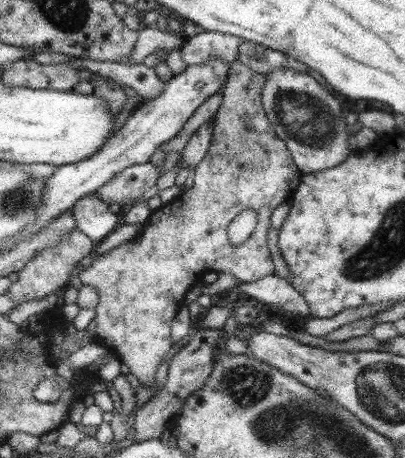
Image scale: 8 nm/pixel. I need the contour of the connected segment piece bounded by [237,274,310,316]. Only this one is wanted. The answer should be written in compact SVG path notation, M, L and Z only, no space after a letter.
M270 274L256 282L239 282L238 288L256 299L259 304L276 305L288 312L295 312L302 316L310 315L310 309L306 300L300 296L300 292L285 279L278 275Z

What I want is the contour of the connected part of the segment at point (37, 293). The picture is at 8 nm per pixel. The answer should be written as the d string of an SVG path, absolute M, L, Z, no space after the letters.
M72 229L69 233L63 234L56 244L41 248L35 257L17 272L19 277L11 284L6 296L17 305L26 301L42 300L52 295L69 279L74 264L79 263L90 252L90 239L78 229Z

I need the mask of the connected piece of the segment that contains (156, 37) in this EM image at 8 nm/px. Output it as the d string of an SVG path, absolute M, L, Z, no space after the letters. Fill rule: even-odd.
M159 26L156 29L141 28L138 40L134 45L130 64L142 64L146 57L153 54L156 50L172 51L180 49L183 44L180 38L169 34L169 30Z

